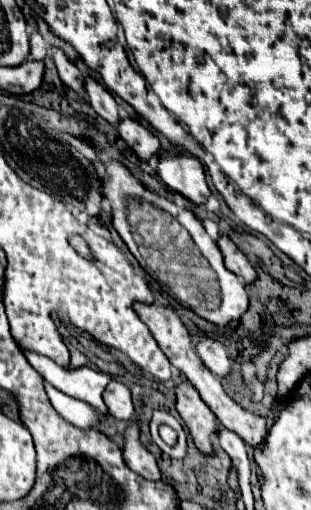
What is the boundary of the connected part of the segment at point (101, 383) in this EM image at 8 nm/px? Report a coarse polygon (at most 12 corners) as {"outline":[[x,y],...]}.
{"outline":[[24,350],[54,388],[108,414],[102,392],[110,374],[88,366],[62,368]]}

